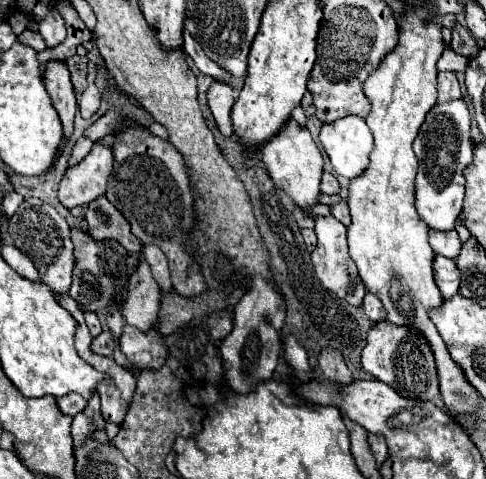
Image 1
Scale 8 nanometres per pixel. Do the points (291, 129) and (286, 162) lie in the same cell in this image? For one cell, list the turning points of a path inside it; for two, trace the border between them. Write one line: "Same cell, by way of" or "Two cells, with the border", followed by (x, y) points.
Same cell, by way of (283, 140)

